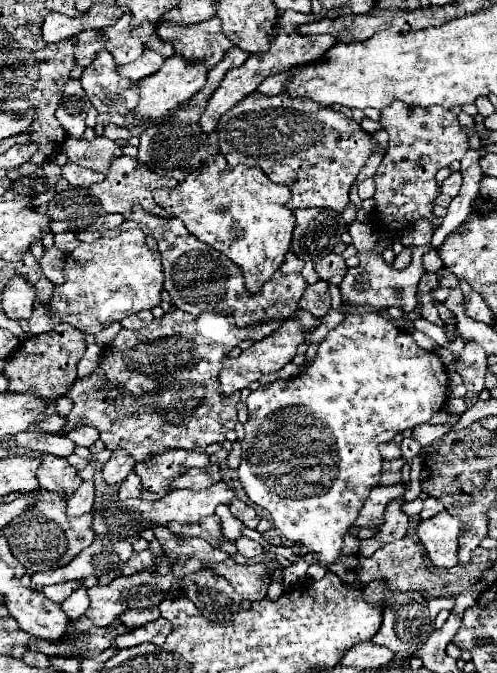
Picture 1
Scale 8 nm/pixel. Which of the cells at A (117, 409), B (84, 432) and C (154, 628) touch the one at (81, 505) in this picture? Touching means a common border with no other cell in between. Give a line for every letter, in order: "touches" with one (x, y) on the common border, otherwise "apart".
A: apart
B: apart
C: apart

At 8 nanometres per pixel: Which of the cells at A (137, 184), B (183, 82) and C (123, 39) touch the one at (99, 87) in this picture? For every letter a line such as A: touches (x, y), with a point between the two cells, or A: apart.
A: apart
B: touches (139, 97)
C: touches (112, 55)

